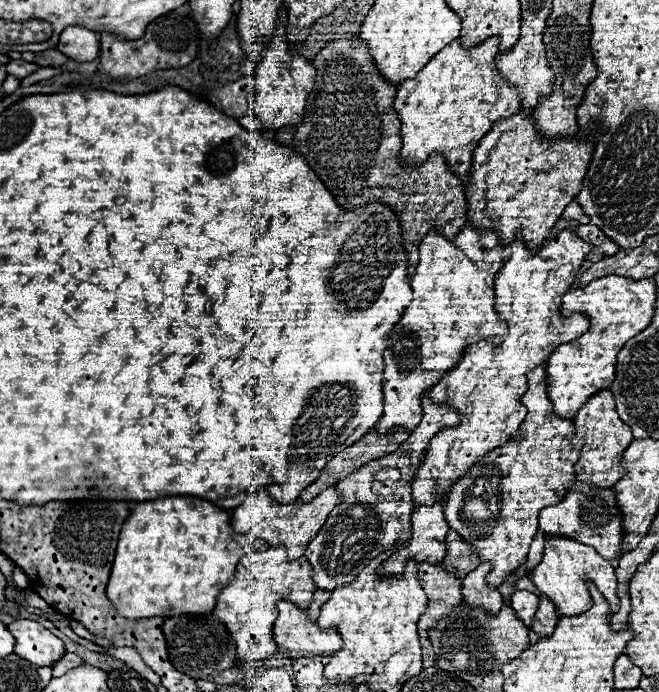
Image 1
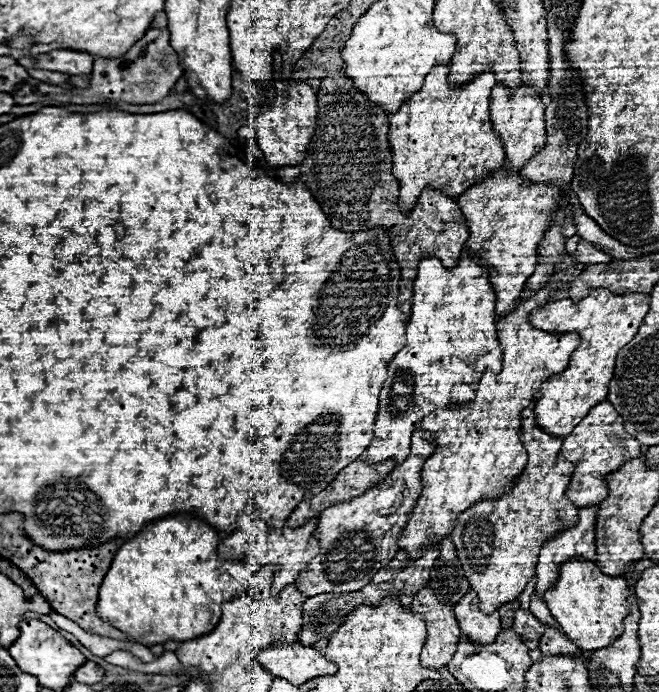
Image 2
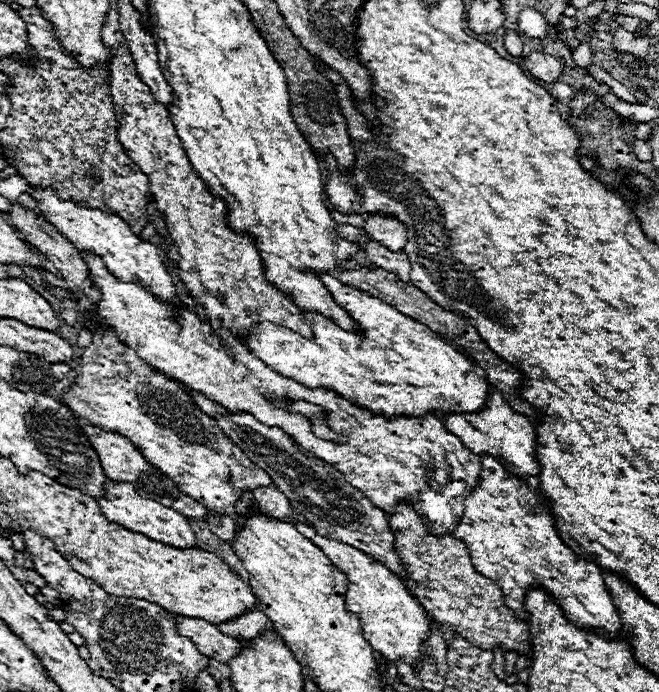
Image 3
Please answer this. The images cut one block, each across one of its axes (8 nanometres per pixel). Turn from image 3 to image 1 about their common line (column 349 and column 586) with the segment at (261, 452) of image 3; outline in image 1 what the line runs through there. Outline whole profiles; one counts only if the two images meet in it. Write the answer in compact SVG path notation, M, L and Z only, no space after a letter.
M574 482L574 486L566 492L566 496L552 506L540 510L540 528L548 536L548 532L560 532L562 536L572 536L582 544L594 546L600 556L606 560L622 558L622 542L624 542L624 528L620 506L610 488L598 488L586 482Z

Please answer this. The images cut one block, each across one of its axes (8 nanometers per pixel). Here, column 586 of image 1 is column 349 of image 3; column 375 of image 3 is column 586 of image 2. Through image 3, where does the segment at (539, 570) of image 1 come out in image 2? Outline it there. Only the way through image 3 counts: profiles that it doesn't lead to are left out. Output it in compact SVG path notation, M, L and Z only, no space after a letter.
M570 558L560 566L558 580L546 590L546 604L558 620L562 632L580 646L580 650L596 650L612 644L622 632L622 620L628 616L628 586L620 576L606 576L586 558Z

